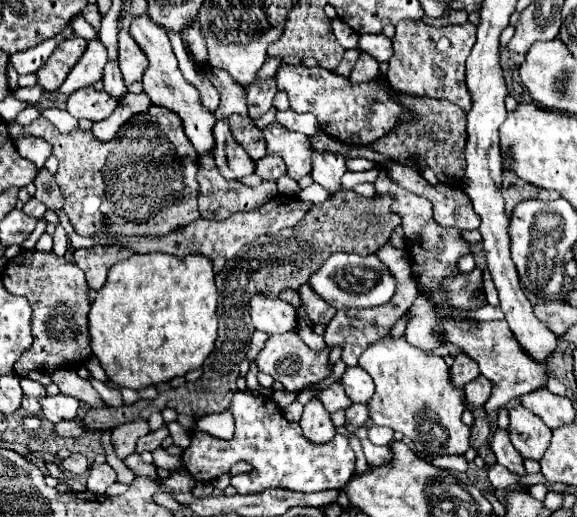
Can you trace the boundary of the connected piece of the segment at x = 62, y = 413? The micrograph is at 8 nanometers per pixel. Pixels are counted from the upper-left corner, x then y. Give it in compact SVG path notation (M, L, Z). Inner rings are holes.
M58 394L58 396L44 396L44 400L40 404L42 404L44 416L50 422L58 424L58 422L64 422L64 420L74 420L76 414L78 414L78 404L80 402L72 396Z

